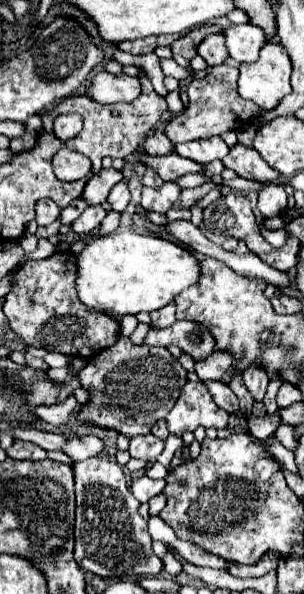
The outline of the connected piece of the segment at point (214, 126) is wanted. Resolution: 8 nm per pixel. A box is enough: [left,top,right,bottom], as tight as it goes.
[165,65,261,145]

